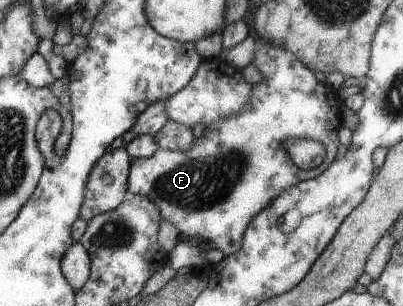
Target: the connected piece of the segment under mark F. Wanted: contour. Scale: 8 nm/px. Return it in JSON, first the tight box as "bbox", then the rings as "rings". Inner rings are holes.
{"bbox":[127,39,344,256],"rings":[[[258,39],[253,64],[264,74],[264,81],[254,84],[253,92],[243,110],[236,118],[225,118],[206,128],[204,135],[188,152],[163,150],[161,147],[153,156],[131,160],[127,177],[130,195],[145,195],[161,209],[163,219],[176,225],[180,239],[188,240],[203,250],[220,249],[226,256],[239,252],[244,243],[245,231],[257,216],[275,197],[288,188],[311,180],[325,172],[336,159],[340,107],[344,105],[340,91],[320,83],[310,69],[290,50],[283,50],[270,42]],[[294,138],[321,141],[326,150],[325,160],[314,169],[302,170],[289,156],[286,143]]]}

